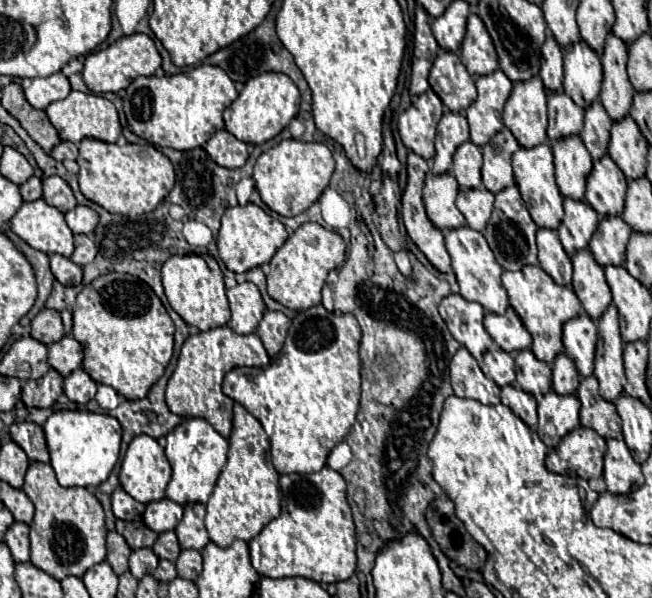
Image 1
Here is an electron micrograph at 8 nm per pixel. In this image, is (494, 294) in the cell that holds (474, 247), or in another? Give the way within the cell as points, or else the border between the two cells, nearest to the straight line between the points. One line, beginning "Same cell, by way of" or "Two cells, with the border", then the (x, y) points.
Same cell, by way of (481, 270)

